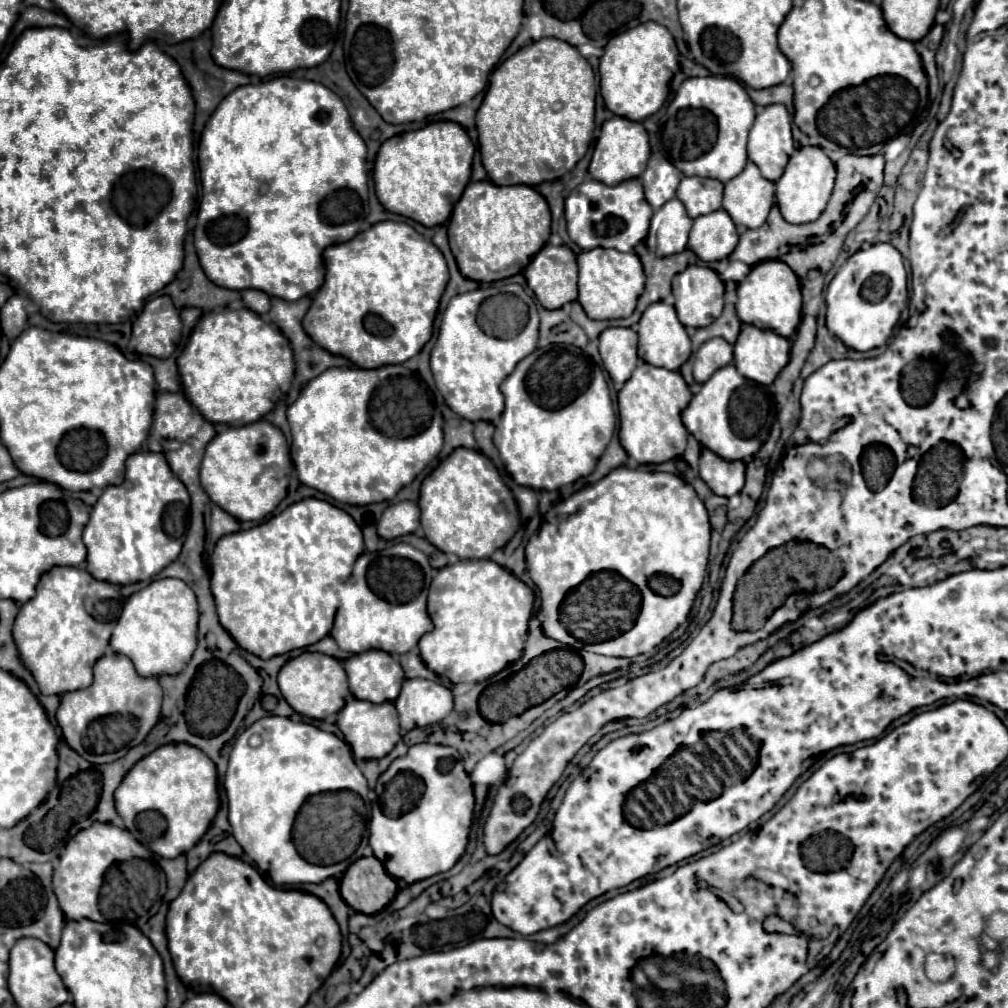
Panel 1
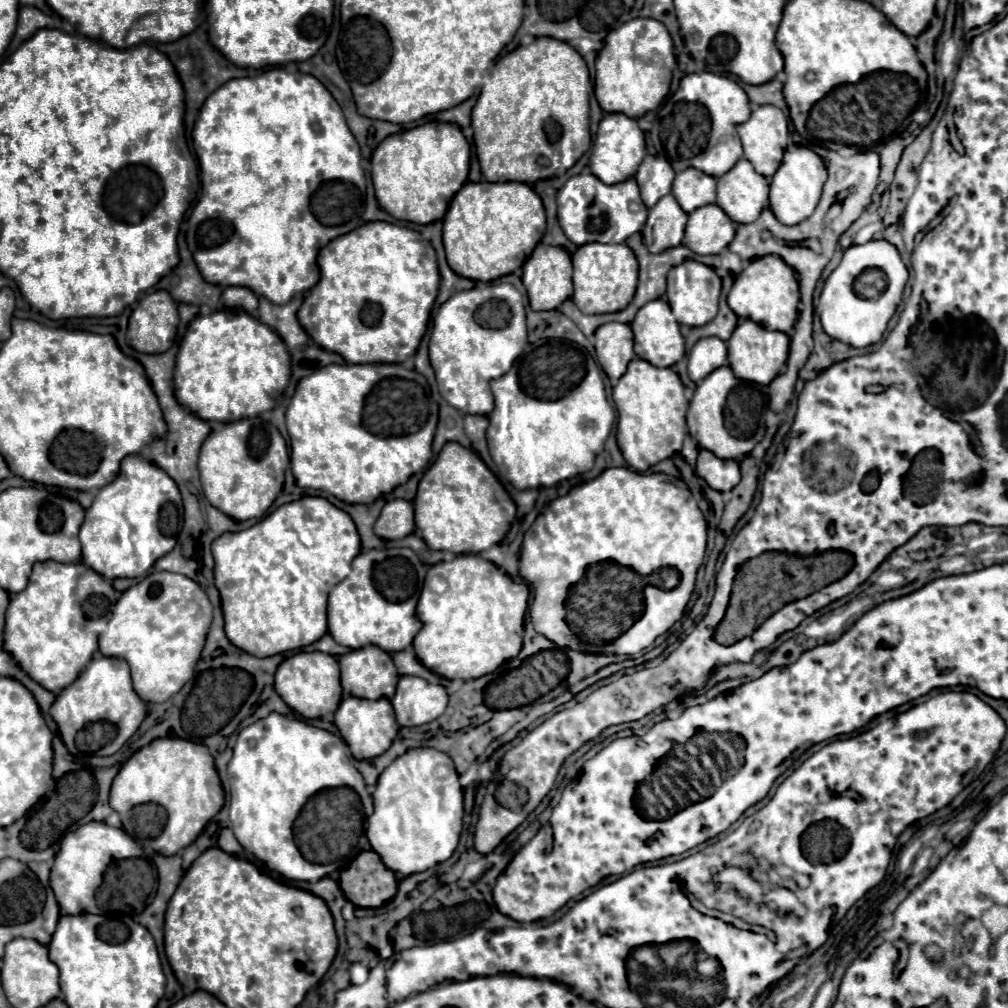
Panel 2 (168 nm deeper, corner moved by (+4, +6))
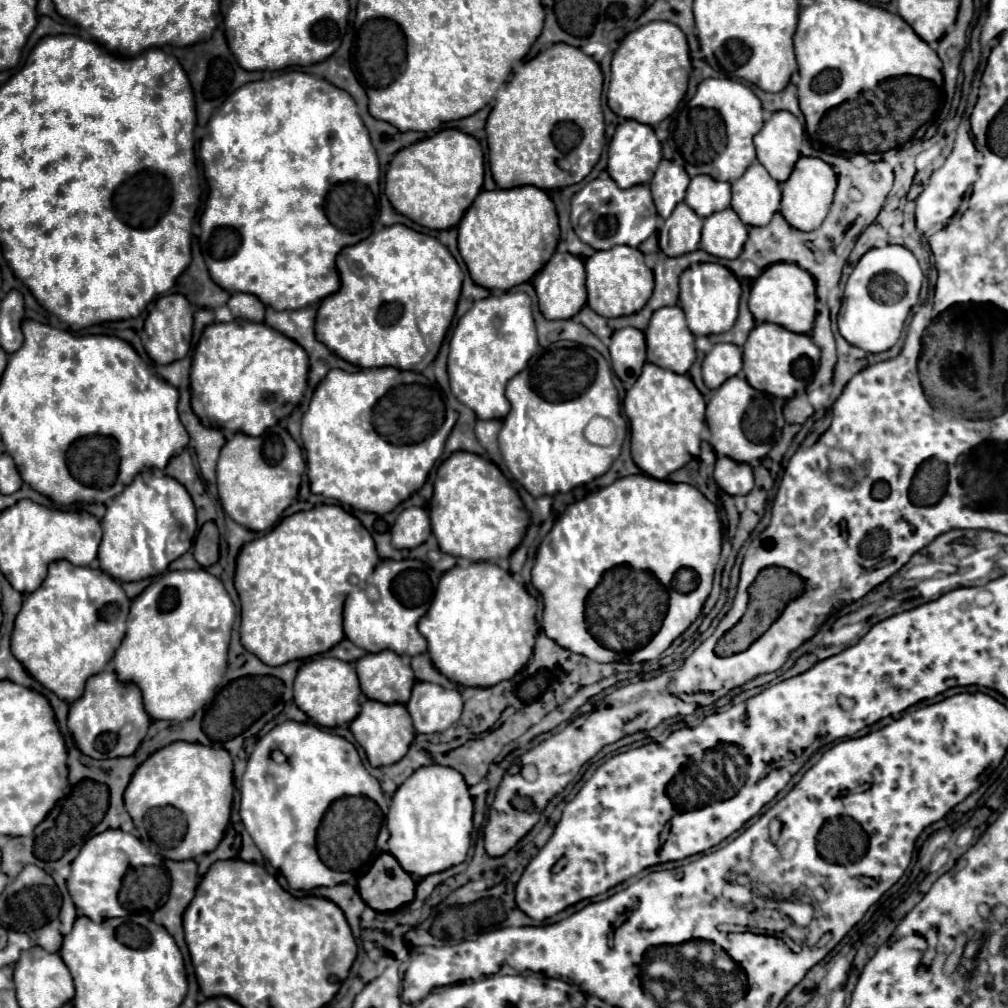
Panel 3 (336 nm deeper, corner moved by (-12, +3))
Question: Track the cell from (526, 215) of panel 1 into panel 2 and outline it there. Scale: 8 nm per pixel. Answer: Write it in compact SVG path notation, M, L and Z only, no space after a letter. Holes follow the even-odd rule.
M464 183L444 217L444 249L448 265L460 277L494 281L530 257L546 231L542 199L526 183Z

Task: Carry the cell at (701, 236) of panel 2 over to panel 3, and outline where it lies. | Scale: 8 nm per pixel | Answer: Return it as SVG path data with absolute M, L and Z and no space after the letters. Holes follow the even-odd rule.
M726 208L704 218L700 248L716 258L734 260L740 256L746 238L748 226L736 216L732 208Z

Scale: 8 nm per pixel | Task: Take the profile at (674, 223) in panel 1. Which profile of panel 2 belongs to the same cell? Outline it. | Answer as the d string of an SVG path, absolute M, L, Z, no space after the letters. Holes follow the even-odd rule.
M674 195L662 197L648 210L646 224L641 231L643 242L652 254L682 243L688 215L680 209Z

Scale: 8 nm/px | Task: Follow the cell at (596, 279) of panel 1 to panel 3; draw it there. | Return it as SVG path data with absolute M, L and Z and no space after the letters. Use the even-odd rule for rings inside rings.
M616 246L594 252L586 258L586 290L588 306L604 318L618 318L640 312L654 290L652 270L644 264L644 254L632 246Z

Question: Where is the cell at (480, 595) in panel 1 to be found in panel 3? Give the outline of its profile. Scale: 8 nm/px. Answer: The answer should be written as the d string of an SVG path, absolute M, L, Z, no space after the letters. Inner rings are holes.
M472 562L468 566L454 566L442 574L432 606L418 622L420 634L428 642L428 654L432 664L452 682L462 686L490 688L502 680L510 680L520 672L534 650L534 638L538 634L536 624L536 600L518 584L510 572L492 562Z

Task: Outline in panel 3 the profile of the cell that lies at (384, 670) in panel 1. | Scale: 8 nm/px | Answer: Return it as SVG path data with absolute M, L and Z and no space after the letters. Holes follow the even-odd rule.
M396 652L366 654L356 664L360 688L370 700L384 704L406 704L414 686L412 668Z

